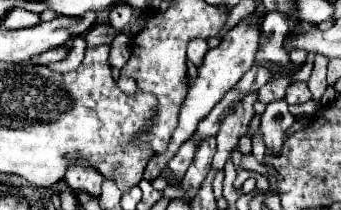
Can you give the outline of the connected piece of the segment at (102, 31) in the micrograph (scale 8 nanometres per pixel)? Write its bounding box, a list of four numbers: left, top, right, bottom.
[84,25,116,47]

